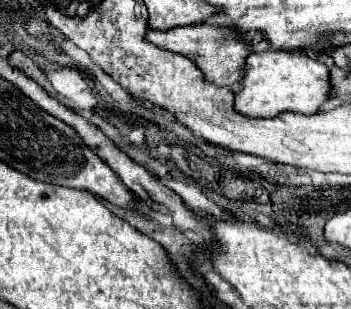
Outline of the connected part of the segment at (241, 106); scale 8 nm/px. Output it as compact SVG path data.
M268 49L262 53L250 53L246 61L244 87L236 95L234 107L248 117L274 117L284 111L314 115L332 97L328 67L318 59L308 57L304 51Z

